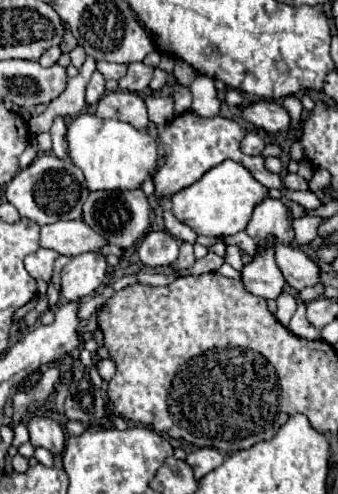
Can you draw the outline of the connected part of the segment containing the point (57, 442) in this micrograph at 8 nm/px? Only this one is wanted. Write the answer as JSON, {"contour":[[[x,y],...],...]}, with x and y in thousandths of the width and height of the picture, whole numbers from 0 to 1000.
{"contour":[[[95,840],[77,860],[83,860],[83,872],[89,872],[89,897],[107,909],[130,905],[154,921],[178,921],[189,913],[195,877],[178,864],[178,856],[166,856],[148,844],[130,844],[130,840]]]}

